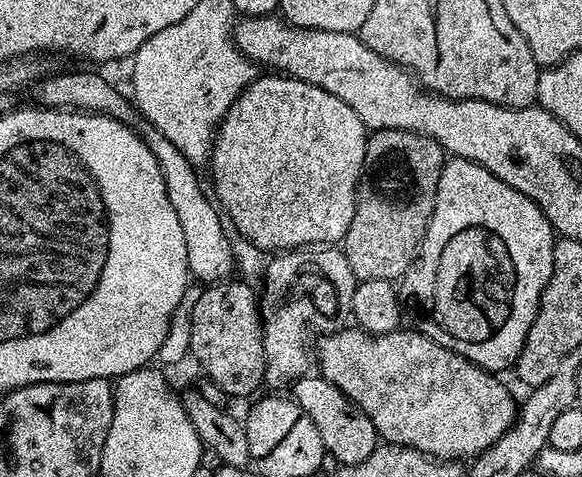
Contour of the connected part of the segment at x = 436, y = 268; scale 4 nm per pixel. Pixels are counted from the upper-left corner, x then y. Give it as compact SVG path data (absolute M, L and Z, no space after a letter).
M450 157L441 168L437 195L435 196L435 208L427 232L421 241L421 246L417 249L417 259L414 260L409 271L399 282L399 290L404 301L408 305L410 302L414 306L413 314L417 317L416 329L427 335L431 340L443 344L443 348L451 348L451 352L471 360L477 366L482 366L484 370L502 372L501 370L507 369L508 366L510 369L516 363L517 356L527 340L527 332L537 315L539 300L543 296L543 288L551 274L554 241L555 231L546 220L545 213L530 198L523 196L523 192L519 192L503 180L499 180L491 172L487 172L487 168L483 168L478 162L469 162L466 158Z

